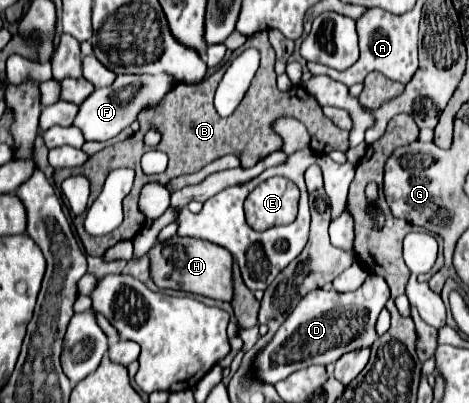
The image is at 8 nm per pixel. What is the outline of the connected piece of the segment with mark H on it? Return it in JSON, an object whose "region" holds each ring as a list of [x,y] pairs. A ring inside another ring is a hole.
{"region":[[[173,236],[165,242],[155,244],[149,250],[149,254],[151,254],[151,278],[161,290],[183,290],[189,294],[201,294],[207,298],[231,302],[235,258],[229,250],[205,240]]]}

